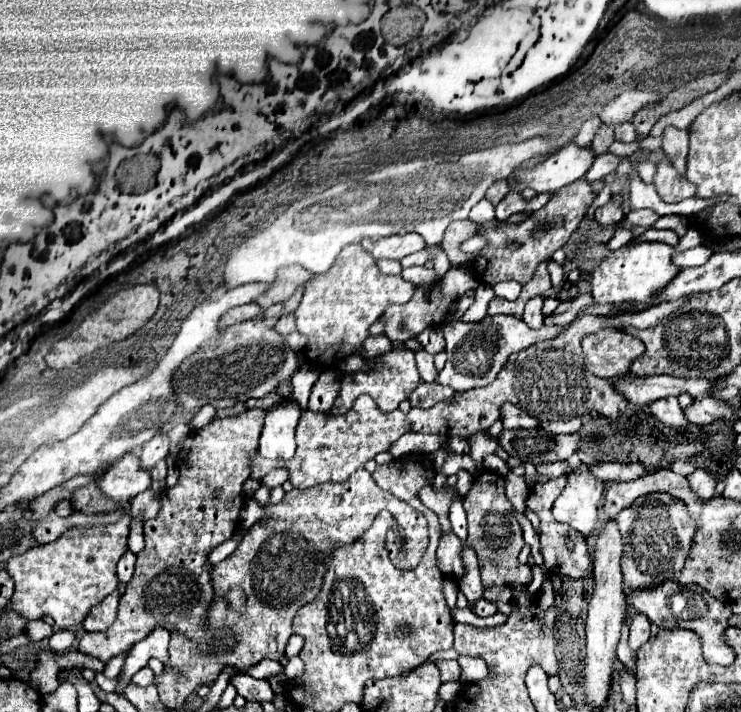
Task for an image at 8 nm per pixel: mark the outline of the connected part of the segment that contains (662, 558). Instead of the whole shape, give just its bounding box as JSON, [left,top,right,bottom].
[616,495,696,595]

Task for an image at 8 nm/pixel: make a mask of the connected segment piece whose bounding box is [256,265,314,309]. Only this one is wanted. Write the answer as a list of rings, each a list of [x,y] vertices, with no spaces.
[[[288,265],[288,267],[282,267],[276,281],[272,283],[272,287],[264,293],[264,297],[256,299],[258,305],[262,305],[264,309],[274,305],[274,303],[280,303],[280,301],[286,301],[294,295],[294,291],[298,287],[304,287],[308,279],[312,279],[314,275],[306,269],[302,269],[300,265]]]

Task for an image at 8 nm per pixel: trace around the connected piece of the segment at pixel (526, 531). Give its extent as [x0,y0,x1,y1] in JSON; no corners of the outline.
[512,511,549,577]

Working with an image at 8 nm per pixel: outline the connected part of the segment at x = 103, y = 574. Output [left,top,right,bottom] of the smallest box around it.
[6,517,128,629]

